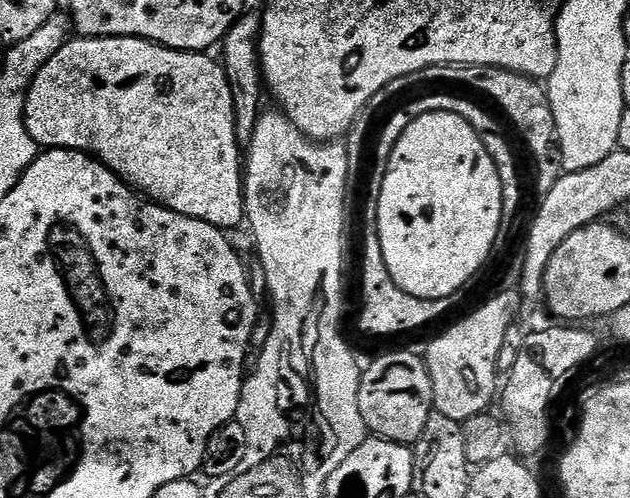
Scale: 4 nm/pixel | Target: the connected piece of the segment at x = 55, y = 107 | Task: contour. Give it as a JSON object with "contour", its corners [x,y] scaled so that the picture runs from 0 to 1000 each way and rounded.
{"contour":[[[117,74],[103,86],[56,153],[40,193],[40,255],[57,281],[60,295],[94,301],[130,301],[144,309],[156,325],[194,357],[203,373],[244,404],[251,414],[322,442],[359,466],[370,466],[376,452],[390,444],[389,378],[386,371],[386,301],[376,283],[373,265],[373,217],[367,201],[367,169],[357,151],[356,131],[343,114],[325,104],[303,100],[273,100],[254,92],[251,84],[237,84],[230,76],[132,76]]]}

